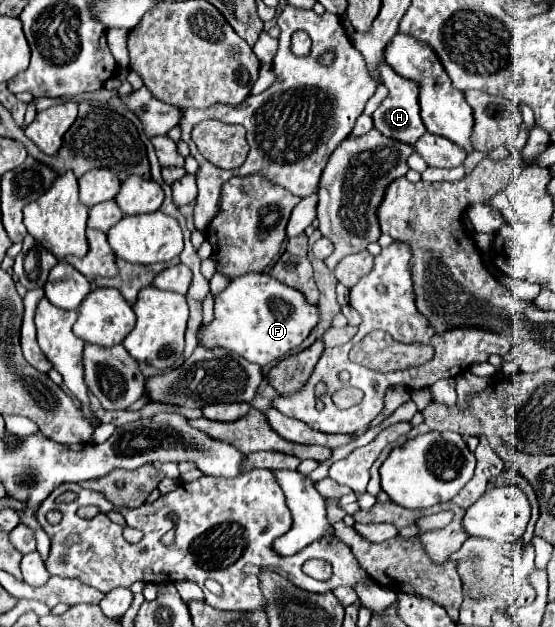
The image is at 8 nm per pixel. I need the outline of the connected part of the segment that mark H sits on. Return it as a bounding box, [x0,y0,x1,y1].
[372,62,426,146]

